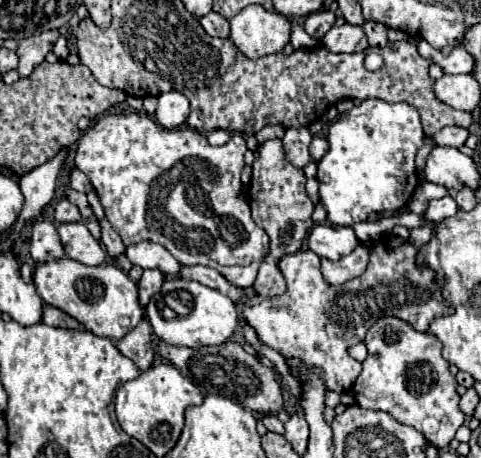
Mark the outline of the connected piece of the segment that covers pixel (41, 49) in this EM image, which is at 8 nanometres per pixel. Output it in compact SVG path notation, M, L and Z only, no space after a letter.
M48 30L48 32L42 32L38 36L30 36L30 38L24 38L18 42L18 48L16 48L16 54L20 58L20 64L18 64L18 74L20 78L28 78L32 74L32 70L44 62L46 54L54 48L54 42L58 40L58 30Z

